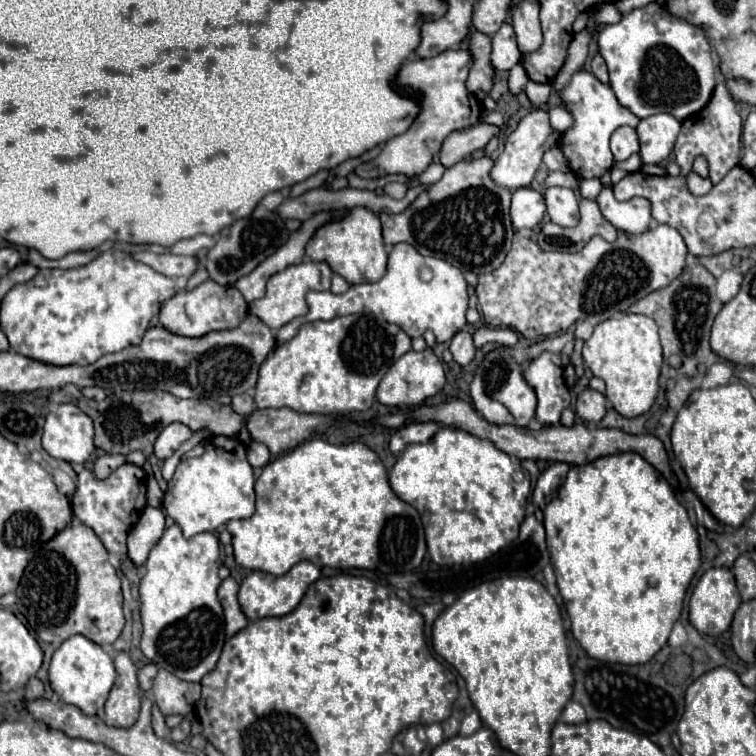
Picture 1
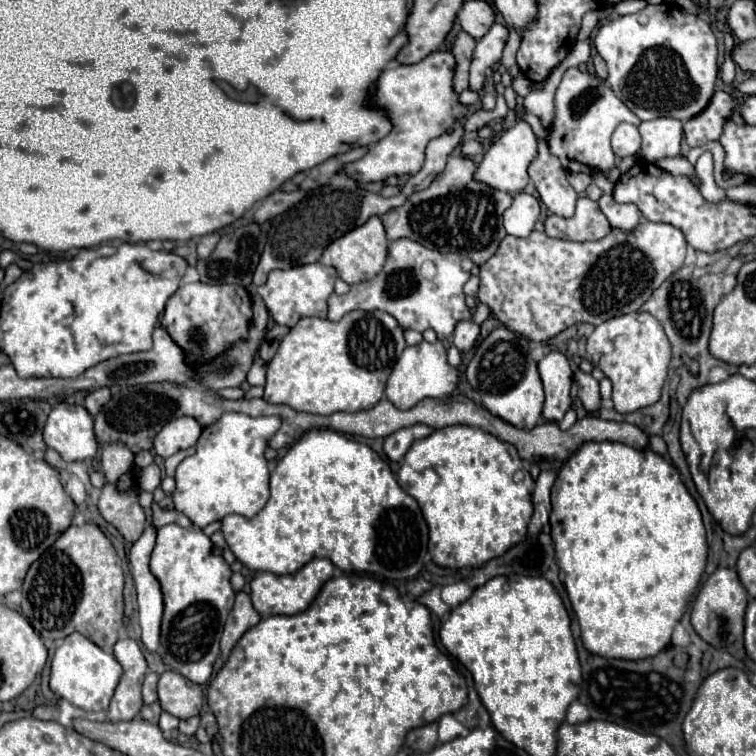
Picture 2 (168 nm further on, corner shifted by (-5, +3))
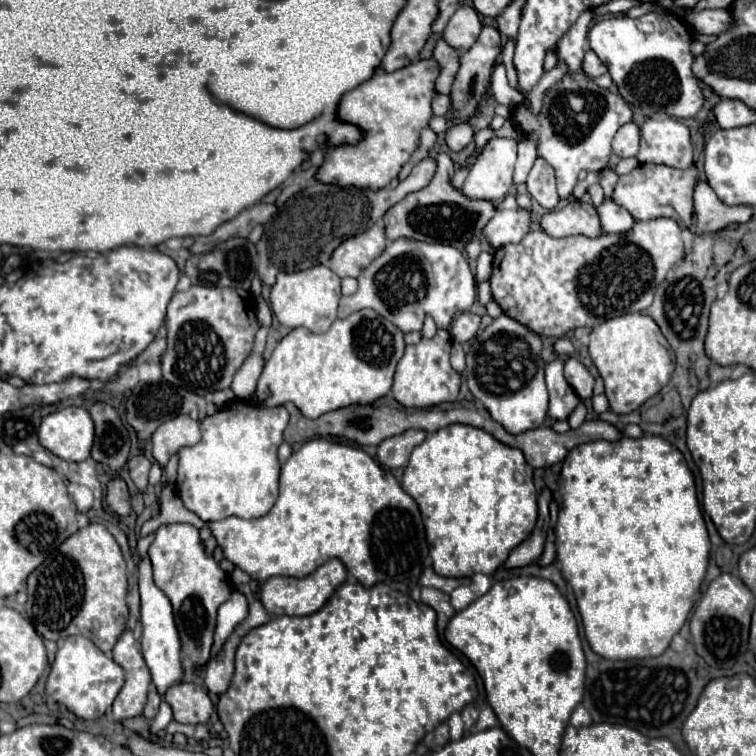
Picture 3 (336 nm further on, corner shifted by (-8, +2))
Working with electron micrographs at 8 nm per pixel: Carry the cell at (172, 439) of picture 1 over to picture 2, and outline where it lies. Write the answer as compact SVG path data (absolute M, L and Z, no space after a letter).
M178 417L162 427L154 439L154 451L160 457L170 457L180 449L194 447L202 435L202 427L192 417Z

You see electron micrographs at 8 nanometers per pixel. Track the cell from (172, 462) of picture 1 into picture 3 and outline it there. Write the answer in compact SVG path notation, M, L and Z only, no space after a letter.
M327 438L305 442L283 464L279 478L279 498L265 516L255 520L231 516L219 522L203 522L183 506L175 486L165 484L161 492L161 512L141 526L141 536L153 534L161 524L171 522L189 522L197 528L209 528L223 552L223 558L245 570L257 582L265 582L271 576L305 578L331 558L339 558L347 566L349 574L353 574L363 586L375 586L379 582L415 582L421 576L423 560L429 556L419 508L415 500L401 488L395 476L379 466L361 448L335 444Z

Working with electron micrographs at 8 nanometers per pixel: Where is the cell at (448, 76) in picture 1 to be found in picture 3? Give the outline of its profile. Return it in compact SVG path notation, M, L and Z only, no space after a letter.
M417 60L391 74L377 72L367 82L343 94L337 106L337 120L357 126L363 132L363 140L355 146L341 144L337 148L327 148L325 160L315 172L315 180L323 184L381 190L397 178L401 166L415 152L421 130L429 126L429 118L433 116L431 100L437 96L433 90L437 74L439 66L435 60Z

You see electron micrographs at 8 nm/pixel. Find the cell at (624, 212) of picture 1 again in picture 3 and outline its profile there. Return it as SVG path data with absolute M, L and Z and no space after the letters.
M605 200L597 208L597 214L601 220L601 230L605 234L623 234L629 232L631 226L635 224L633 216L625 208L619 208L613 200Z

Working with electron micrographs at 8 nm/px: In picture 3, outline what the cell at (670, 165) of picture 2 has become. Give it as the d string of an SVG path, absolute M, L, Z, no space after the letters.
M697 182L695 186L695 234L715 232L723 230L729 224L741 224L747 222L755 212L753 208L727 208L711 188L707 188L707 182Z

